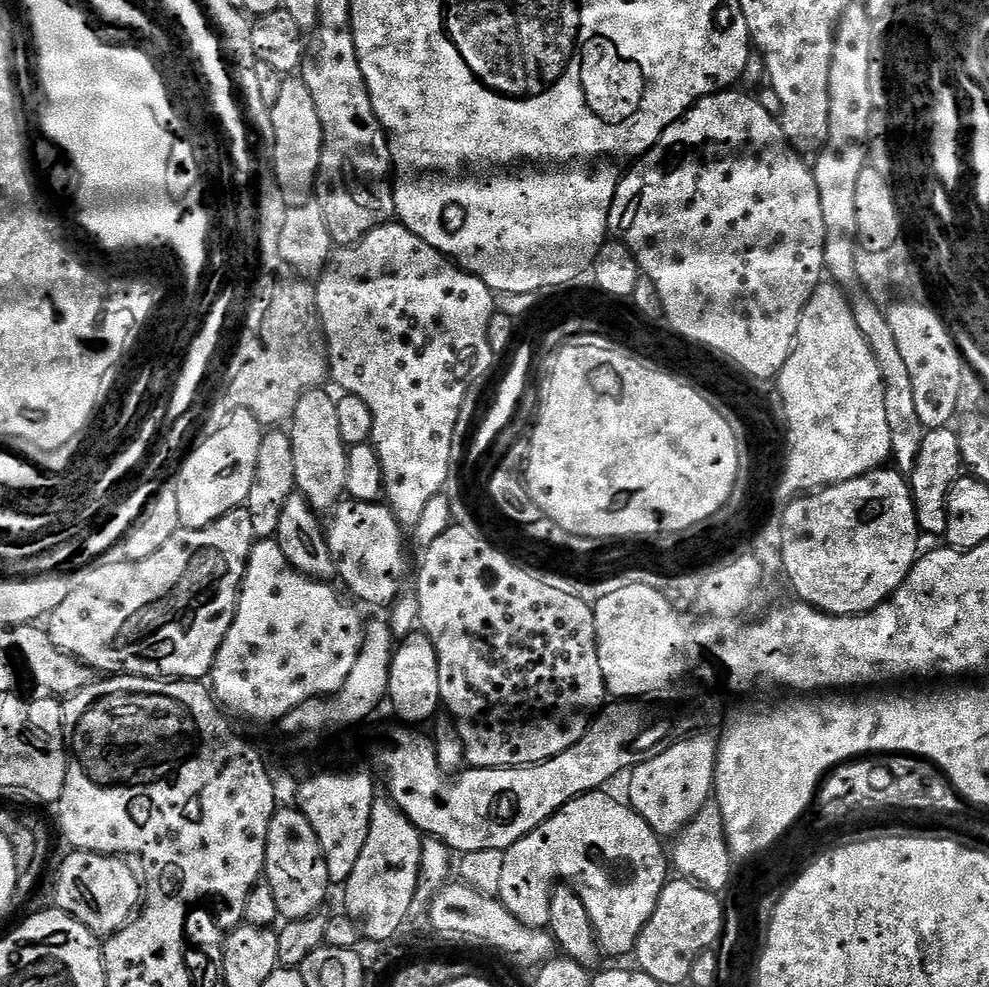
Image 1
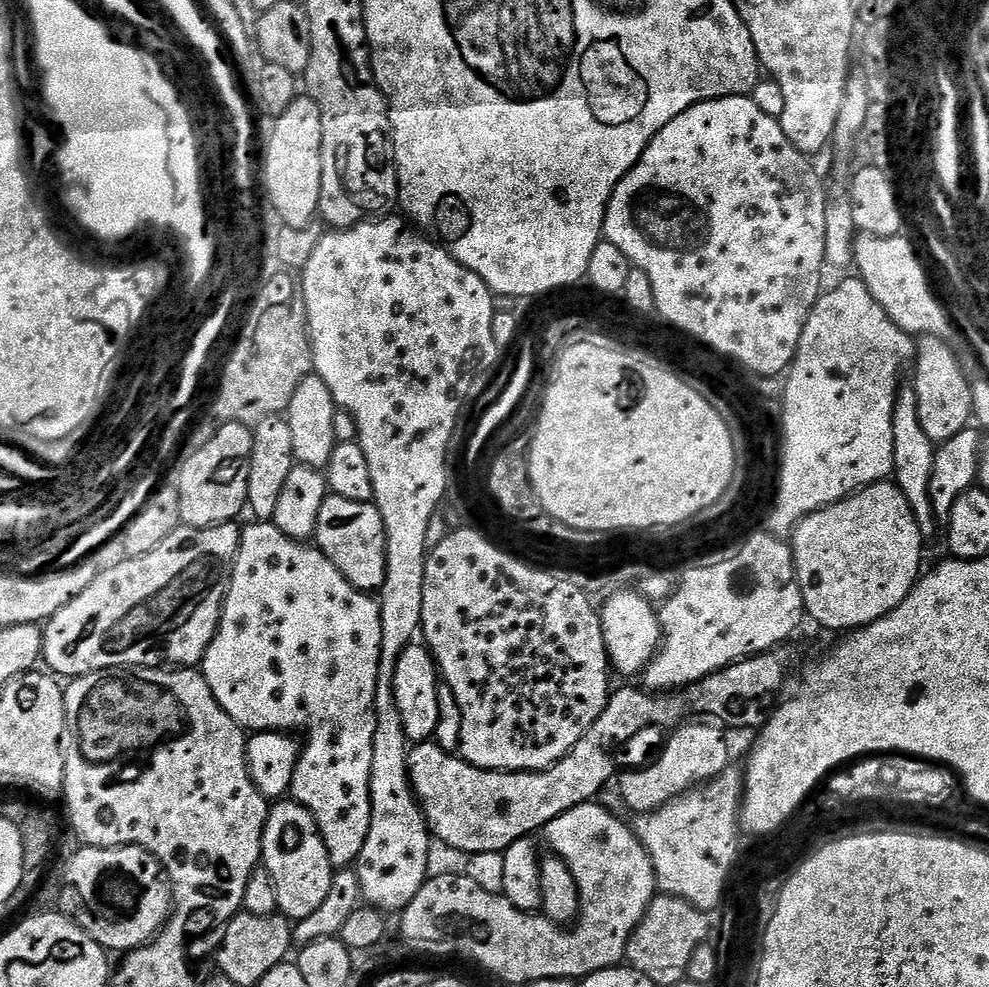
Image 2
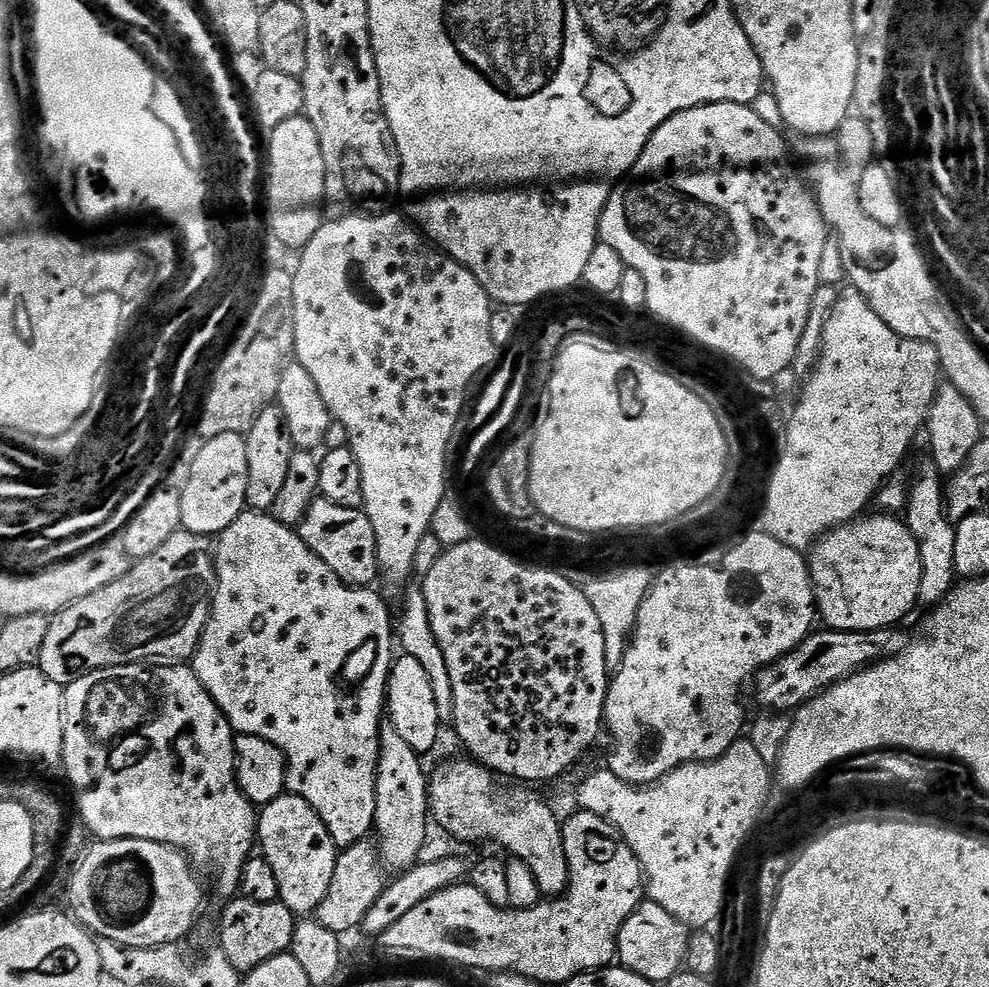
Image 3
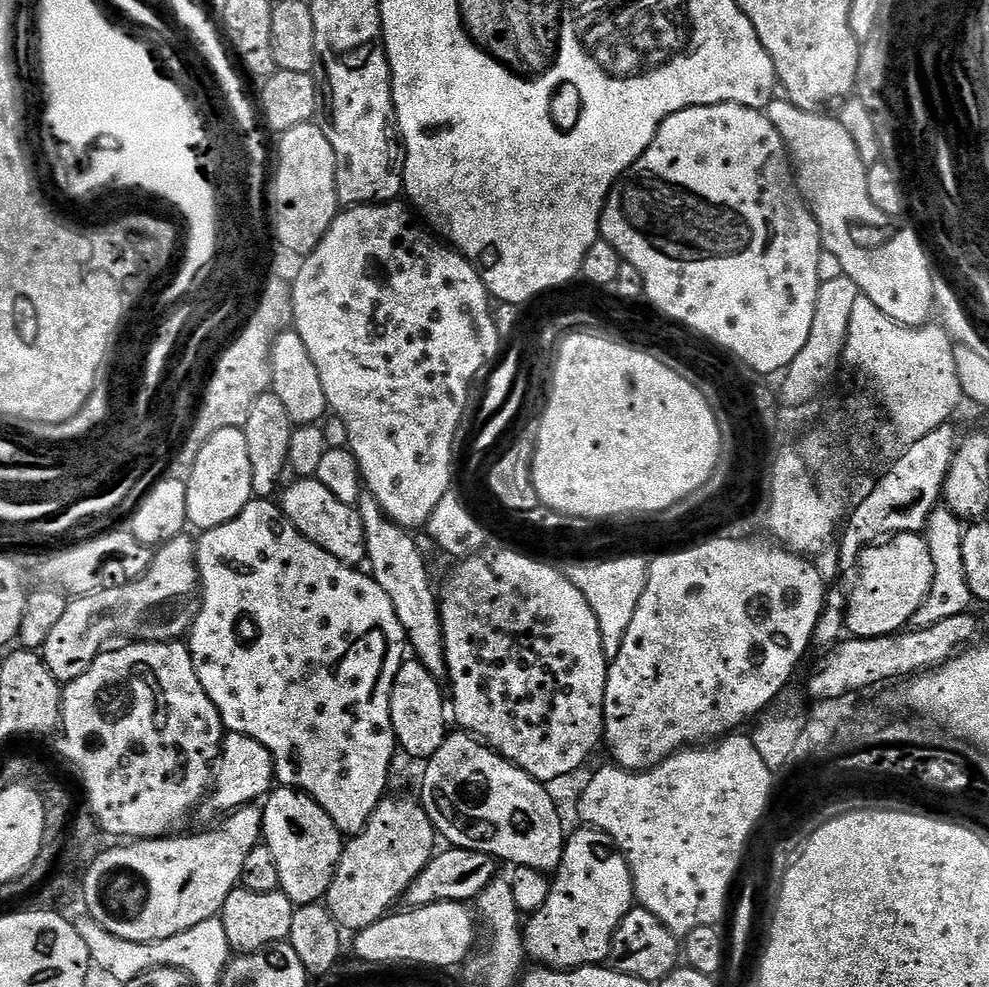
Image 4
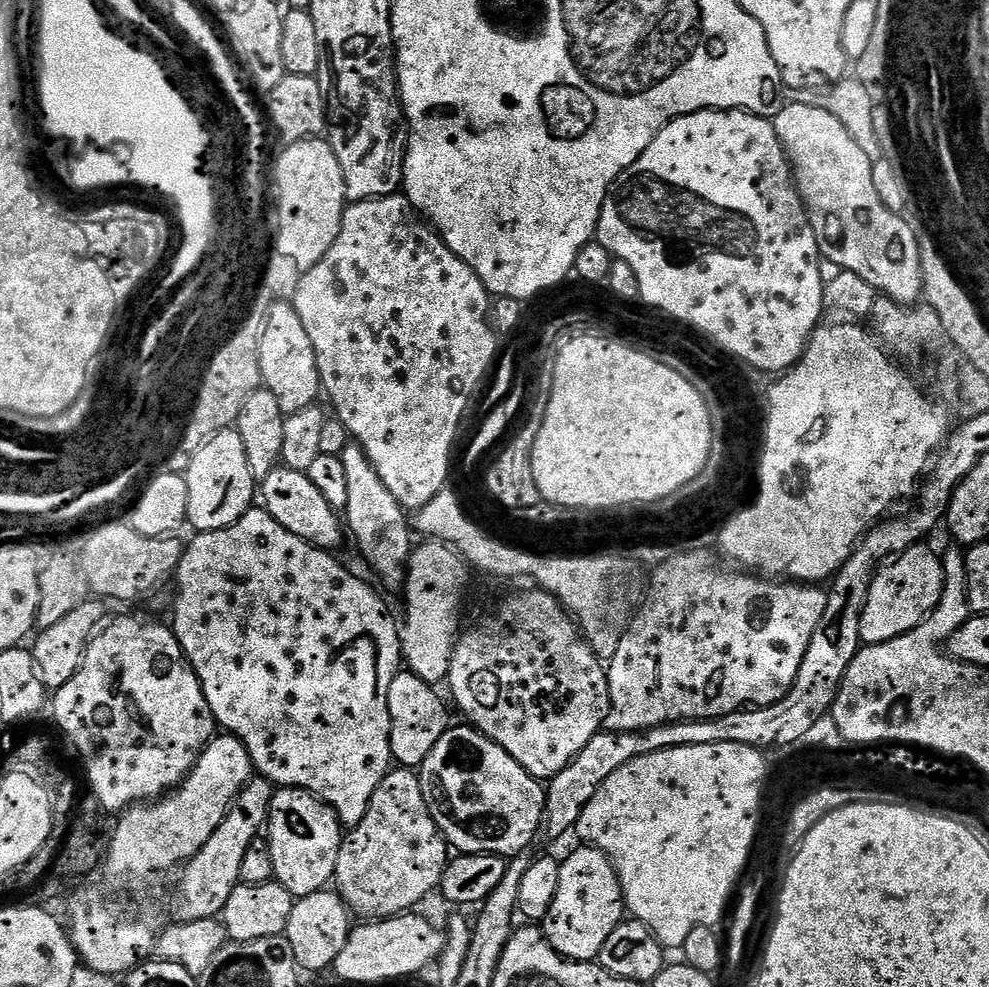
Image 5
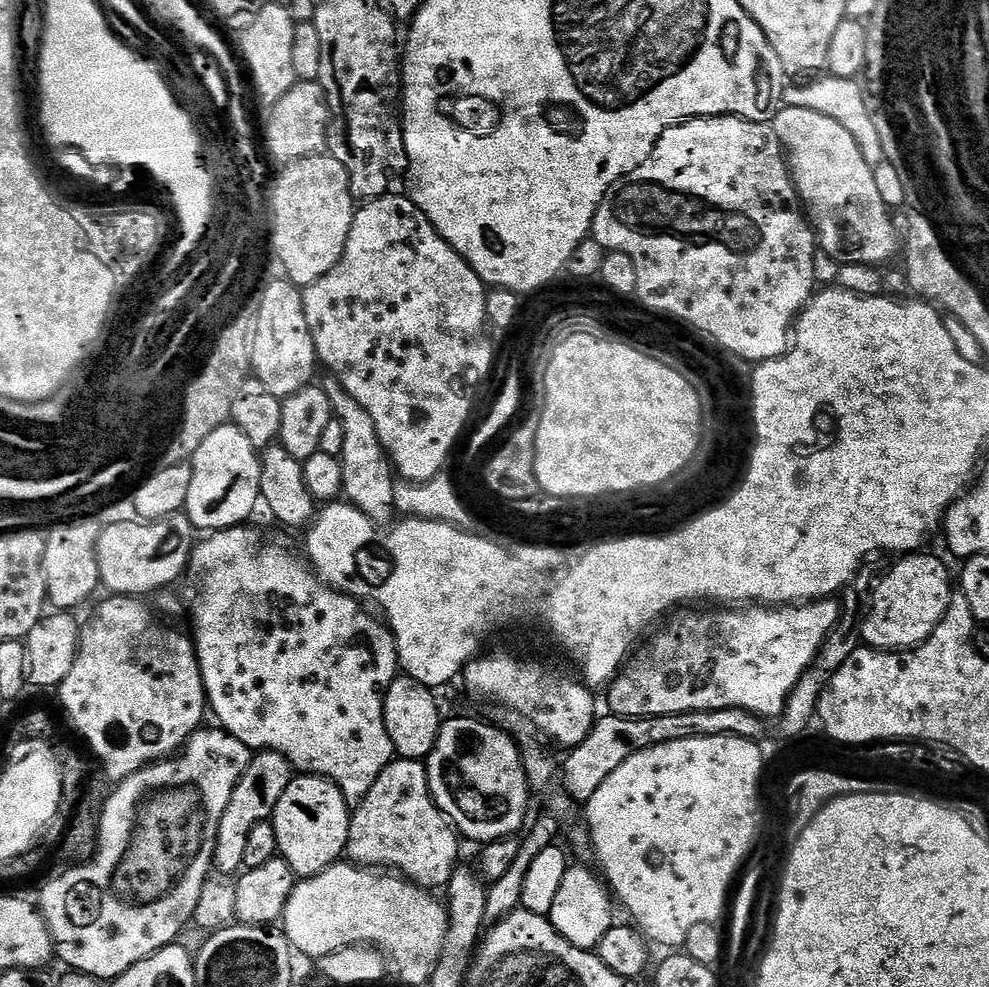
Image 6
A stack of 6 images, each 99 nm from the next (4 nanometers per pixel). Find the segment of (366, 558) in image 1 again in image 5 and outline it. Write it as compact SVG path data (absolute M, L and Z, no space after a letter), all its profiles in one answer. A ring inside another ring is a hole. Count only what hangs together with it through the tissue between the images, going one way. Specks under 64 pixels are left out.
M278 466L262 482L262 496L264 500L262 506L274 517L290 534L298 534L306 542L310 542L316 548L325 550L336 550L340 544L340 539L346 536L342 527L342 516L337 509L322 498L320 491L314 487L314 482L310 482L307 472L295 472L289 468Z

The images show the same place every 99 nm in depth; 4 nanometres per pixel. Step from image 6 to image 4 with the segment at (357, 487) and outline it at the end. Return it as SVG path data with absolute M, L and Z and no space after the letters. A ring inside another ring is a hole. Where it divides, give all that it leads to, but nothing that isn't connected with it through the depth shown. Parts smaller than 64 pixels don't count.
M361 495L358 505L360 525L364 528L366 546L366 568L371 576L386 590L390 602L394 602L394 614L402 622L402 630L411 655L420 661L435 680L448 680L448 663L444 653L444 635L440 625L438 592L432 589L428 577L429 561L418 554L414 535L409 529L399 528L378 506L373 496Z

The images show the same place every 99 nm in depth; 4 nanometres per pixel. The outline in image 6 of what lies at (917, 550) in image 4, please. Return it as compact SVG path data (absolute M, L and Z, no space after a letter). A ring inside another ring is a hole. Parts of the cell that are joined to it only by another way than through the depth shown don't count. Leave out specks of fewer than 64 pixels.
M908 554L900 560L884 576L884 581L875 585L872 603L868 615L862 625L862 640L867 647L881 652L899 653L901 650L919 648L934 634L934 630L942 622L948 607L952 605L954 591L954 576L948 573L948 568L936 556L925 554Z

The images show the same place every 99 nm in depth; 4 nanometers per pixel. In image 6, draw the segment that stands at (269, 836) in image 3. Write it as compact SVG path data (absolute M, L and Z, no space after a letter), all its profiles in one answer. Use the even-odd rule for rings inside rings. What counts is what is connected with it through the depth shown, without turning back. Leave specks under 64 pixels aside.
M300 774L288 785L286 794L278 802L272 815L274 834L278 838L279 859L288 863L290 870L298 878L322 874L331 864L337 863L345 855L350 830L350 802L332 780L325 780L315 774Z

